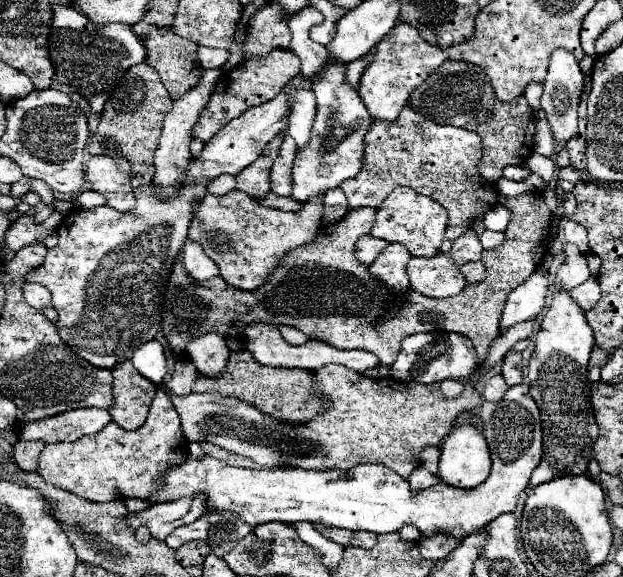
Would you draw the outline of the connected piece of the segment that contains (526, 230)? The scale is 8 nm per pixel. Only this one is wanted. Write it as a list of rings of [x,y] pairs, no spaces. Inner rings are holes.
[[[540,193],[506,197],[502,205],[514,213],[506,229],[506,241],[498,249],[482,253],[480,261],[486,267],[486,277],[480,283],[466,285],[464,291],[454,297],[430,299],[412,291],[398,299],[400,315],[386,319],[386,289],[370,275],[366,265],[354,259],[354,245],[372,229],[376,209],[358,207],[344,219],[320,227],[318,237],[310,245],[290,251],[268,277],[266,285],[256,291],[230,287],[222,277],[196,281],[186,273],[180,253],[172,265],[164,293],[162,333],[176,355],[186,355],[186,345],[206,333],[216,333],[224,341],[244,341],[244,331],[250,323],[268,323],[272,327],[290,325],[308,335],[308,339],[318,339],[336,349],[364,349],[374,353],[380,363],[392,365],[404,337],[426,331],[456,331],[470,337],[482,363],[490,341],[500,335],[498,323],[508,293],[538,269],[550,239],[552,213]],[[378,321],[382,323],[374,327]]]

